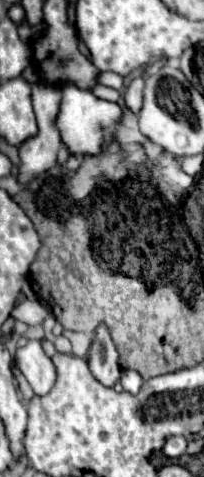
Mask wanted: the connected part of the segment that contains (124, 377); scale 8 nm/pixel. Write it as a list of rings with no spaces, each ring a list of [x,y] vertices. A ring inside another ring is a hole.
[[[121,371],[121,387],[127,391],[127,393],[131,393],[131,395],[135,395],[135,393],[139,393],[139,389],[143,387],[143,377],[137,373],[137,371]]]

